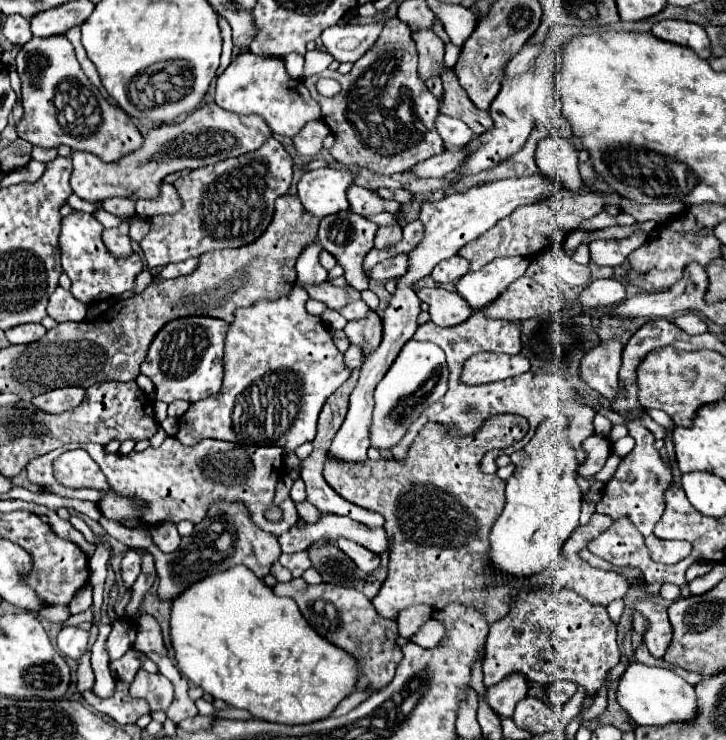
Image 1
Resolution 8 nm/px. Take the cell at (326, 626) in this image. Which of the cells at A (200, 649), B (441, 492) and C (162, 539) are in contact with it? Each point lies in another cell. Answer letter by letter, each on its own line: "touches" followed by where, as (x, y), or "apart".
A: touches (319, 633)
B: touches (380, 613)
C: apart

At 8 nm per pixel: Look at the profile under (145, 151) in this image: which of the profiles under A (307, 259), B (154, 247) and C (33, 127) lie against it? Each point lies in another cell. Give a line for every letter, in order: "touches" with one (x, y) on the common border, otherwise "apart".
A: apart
B: touches (231, 157)
C: touches (111, 161)

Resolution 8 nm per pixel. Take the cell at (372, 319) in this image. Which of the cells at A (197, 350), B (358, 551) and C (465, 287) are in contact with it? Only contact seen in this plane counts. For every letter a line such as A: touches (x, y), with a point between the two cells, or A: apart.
A: apart
B: apart
C: apart

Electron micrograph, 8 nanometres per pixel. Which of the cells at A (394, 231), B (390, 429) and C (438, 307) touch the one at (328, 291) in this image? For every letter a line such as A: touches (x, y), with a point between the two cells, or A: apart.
A: apart
B: apart
C: apart

